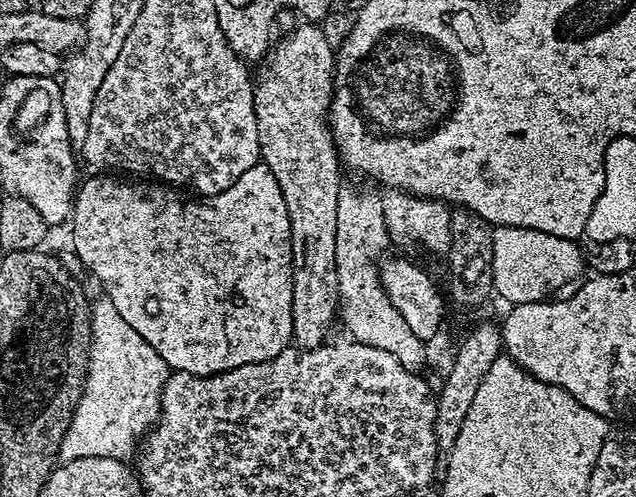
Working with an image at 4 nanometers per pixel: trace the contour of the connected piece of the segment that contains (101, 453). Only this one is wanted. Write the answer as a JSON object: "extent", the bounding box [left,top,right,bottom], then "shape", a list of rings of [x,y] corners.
{"extent":[57,296,171,461],"shape":[[[101,296],[90,307],[91,343],[89,358],[85,370],[81,396],[71,413],[65,436],[61,440],[57,456],[60,461],[71,461],[85,457],[113,457],[126,459],[127,454],[136,449],[137,434],[144,435],[158,420],[160,412],[160,398],[164,384],[170,376],[171,369],[157,350],[145,338],[138,334],[133,326],[126,322],[118,313],[112,300]]]}

